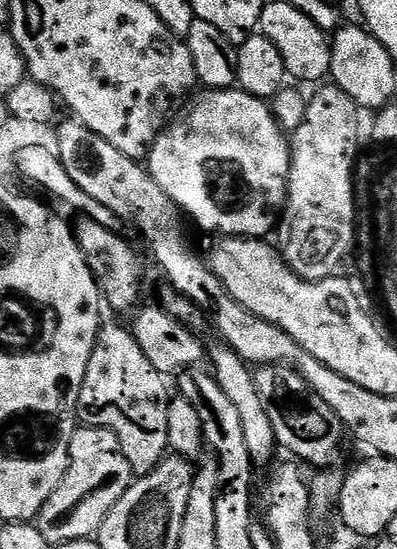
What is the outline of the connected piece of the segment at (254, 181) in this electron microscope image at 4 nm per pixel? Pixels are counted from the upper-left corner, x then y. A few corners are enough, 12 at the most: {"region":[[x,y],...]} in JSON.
{"region":[[234,86],[195,95],[150,147],[204,231],[269,237],[290,140]]}

